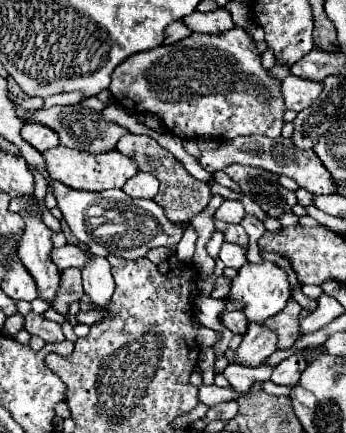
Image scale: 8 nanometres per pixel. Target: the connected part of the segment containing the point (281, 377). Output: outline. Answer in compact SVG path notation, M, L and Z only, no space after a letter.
M295 353L287 359L283 359L277 367L273 367L273 373L271 373L271 381L277 383L277 385L295 385L305 369L305 357L303 353Z

